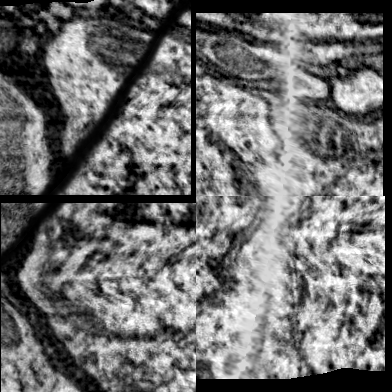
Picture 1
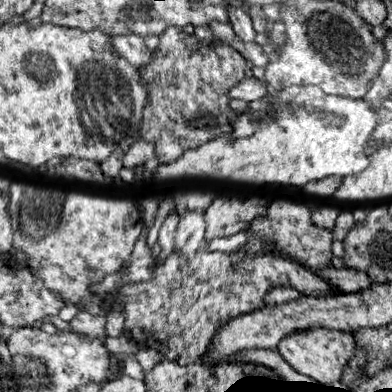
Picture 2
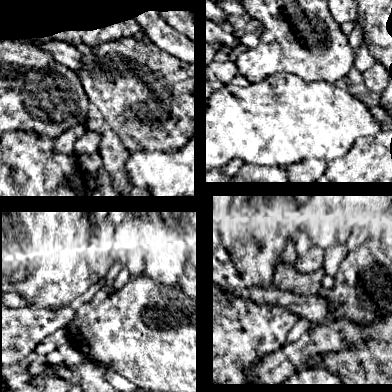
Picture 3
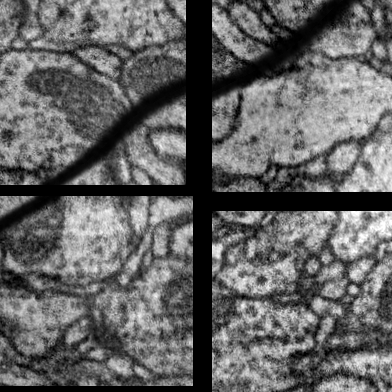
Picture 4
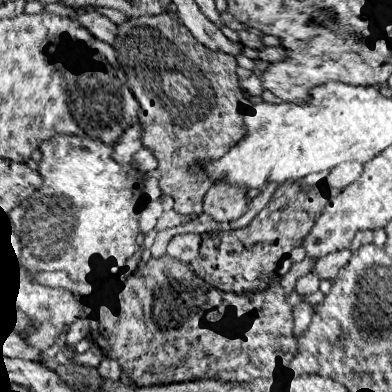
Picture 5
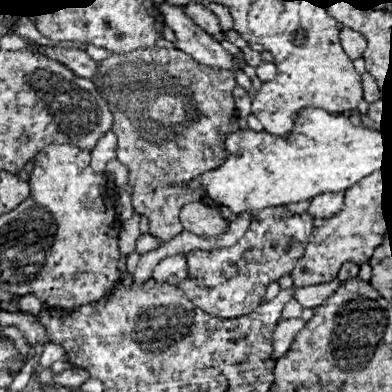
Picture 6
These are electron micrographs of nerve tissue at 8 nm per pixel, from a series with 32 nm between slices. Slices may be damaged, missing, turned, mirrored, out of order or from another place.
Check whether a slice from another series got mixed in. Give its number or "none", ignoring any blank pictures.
1

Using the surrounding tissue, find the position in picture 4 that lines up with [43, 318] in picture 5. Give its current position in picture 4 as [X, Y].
[36, 322]

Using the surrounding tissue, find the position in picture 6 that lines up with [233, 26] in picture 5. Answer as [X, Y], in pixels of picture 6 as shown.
[240, 42]

